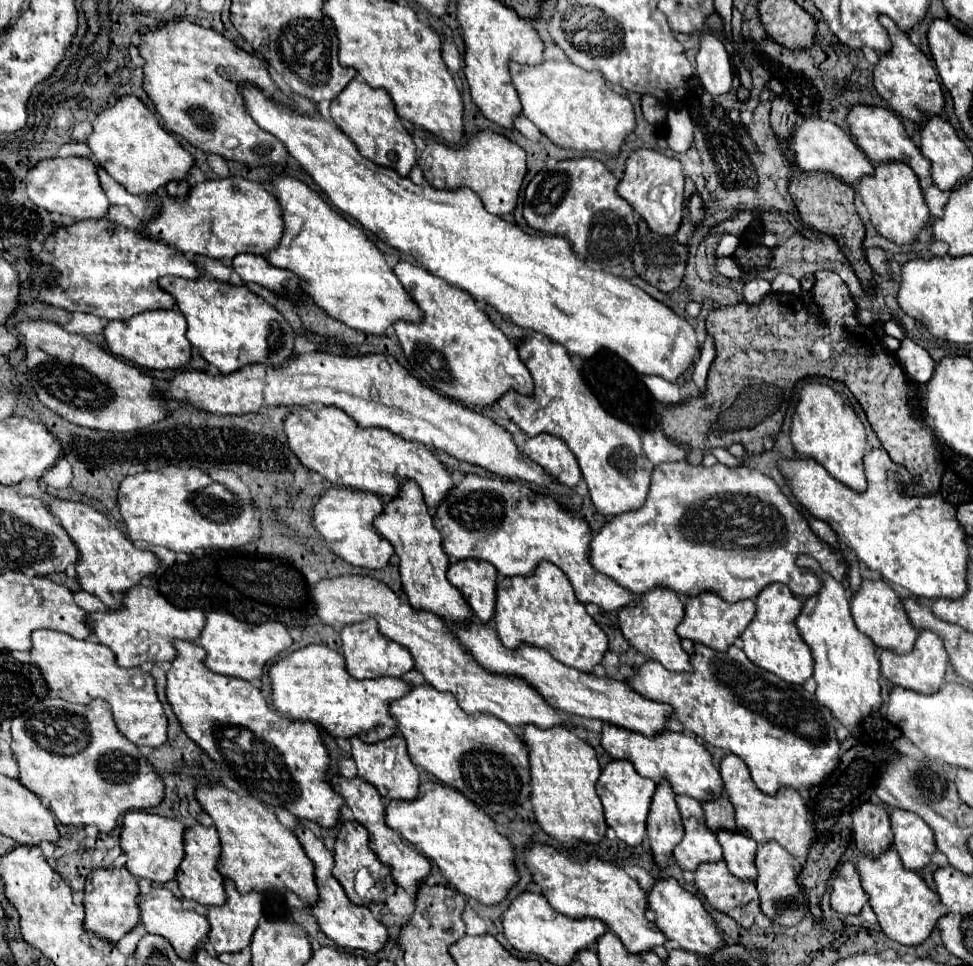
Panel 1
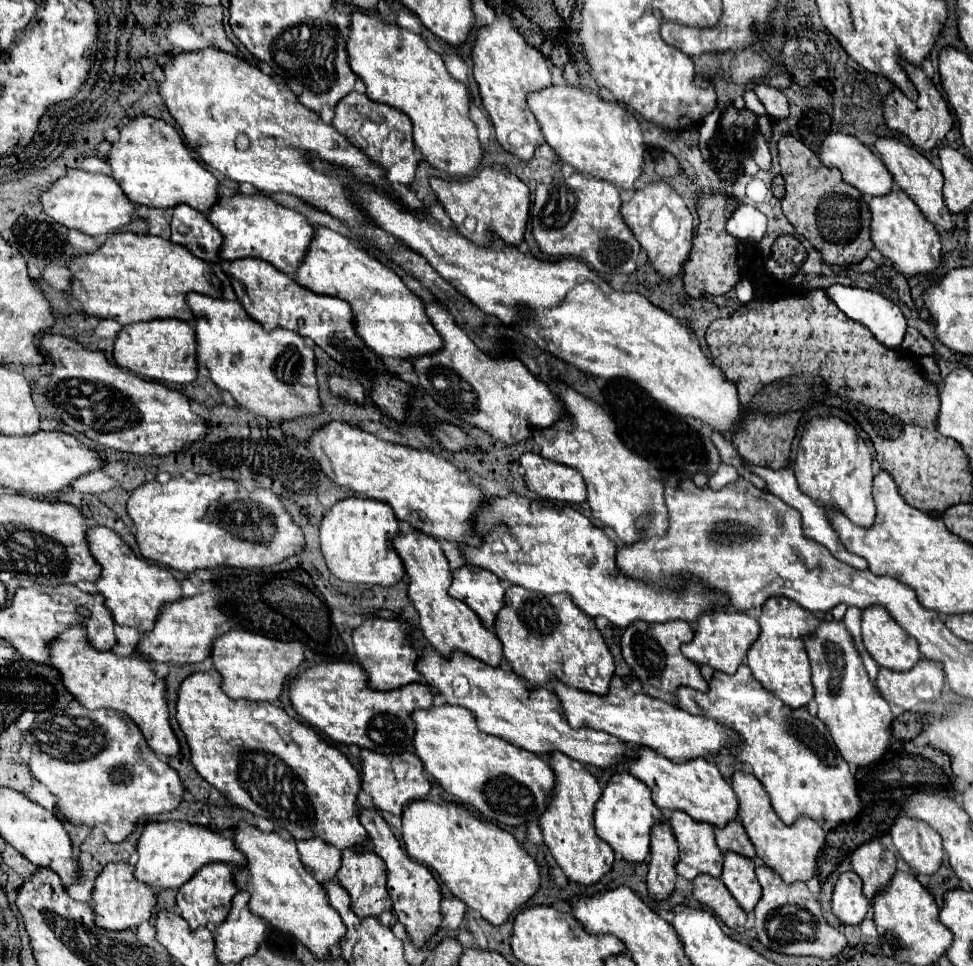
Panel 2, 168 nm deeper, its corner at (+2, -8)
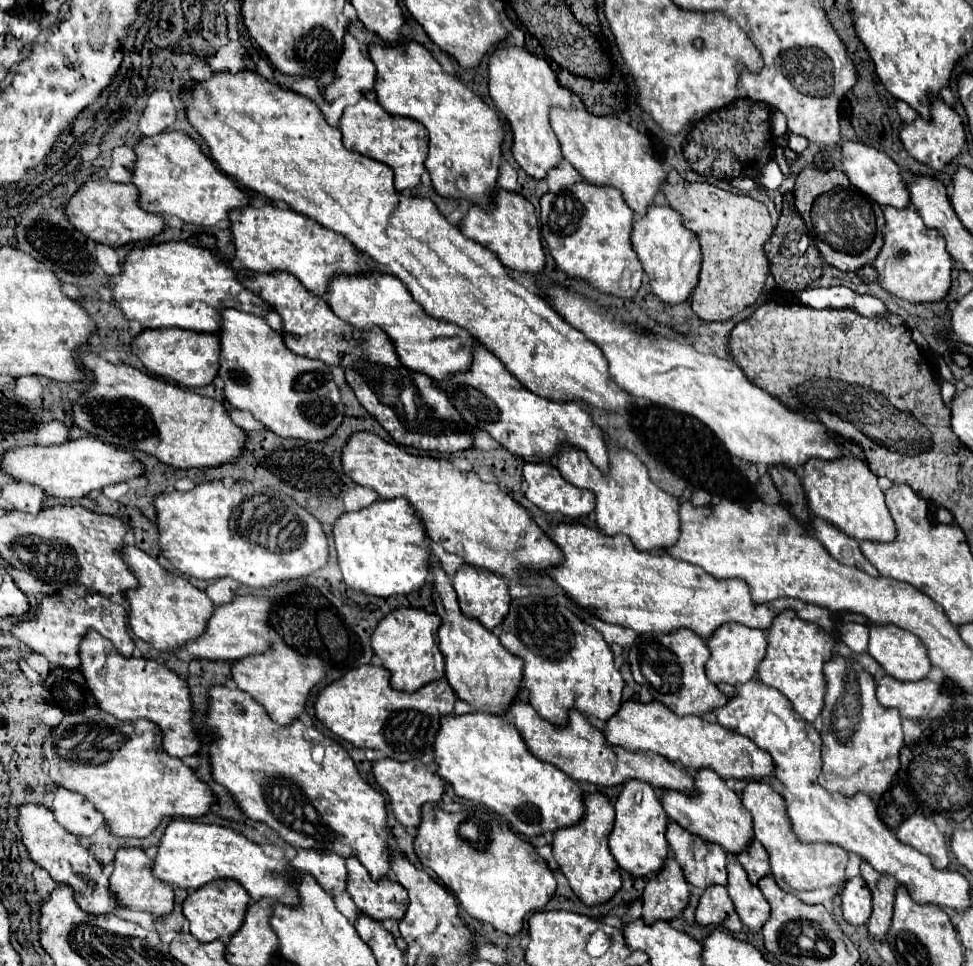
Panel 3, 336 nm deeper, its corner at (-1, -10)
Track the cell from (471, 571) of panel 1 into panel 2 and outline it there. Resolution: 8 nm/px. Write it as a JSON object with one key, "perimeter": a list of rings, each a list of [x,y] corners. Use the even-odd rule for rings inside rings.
{"perimeter":[[[461,566],[453,570],[449,596],[465,602],[479,616],[483,626],[491,630],[495,624],[495,616],[503,604],[503,586],[501,580],[489,570]]]}

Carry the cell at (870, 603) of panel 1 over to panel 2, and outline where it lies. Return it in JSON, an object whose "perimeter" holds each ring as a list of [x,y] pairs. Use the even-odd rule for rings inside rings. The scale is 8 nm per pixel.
{"perimeter":[[[869,608],[863,612],[863,644],[879,666],[889,670],[911,670],[921,652],[917,640],[897,626],[885,608]]]}

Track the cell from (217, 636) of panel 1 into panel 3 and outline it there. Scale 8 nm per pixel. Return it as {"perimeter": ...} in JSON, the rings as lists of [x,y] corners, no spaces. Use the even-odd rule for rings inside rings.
{"perimeter":[[[270,644],[270,648],[264,654],[252,654],[248,658],[242,658],[232,664],[232,680],[234,684],[248,692],[260,706],[266,710],[266,714],[278,722],[278,724],[290,724],[298,714],[304,710],[308,692],[314,684],[318,684],[324,678],[326,670],[316,656],[302,656],[288,648],[286,644]]]}

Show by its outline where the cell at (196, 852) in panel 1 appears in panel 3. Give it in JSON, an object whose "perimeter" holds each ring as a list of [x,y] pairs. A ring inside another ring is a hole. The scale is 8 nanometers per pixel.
{"perimeter":[[[216,880],[210,882],[208,886],[202,886],[194,890],[186,900],[184,900],[184,916],[190,920],[190,932],[194,938],[200,942],[212,942],[212,940],[222,940],[228,942],[230,936],[242,926],[244,922],[244,912],[252,900],[248,898],[248,892],[232,880]]]}

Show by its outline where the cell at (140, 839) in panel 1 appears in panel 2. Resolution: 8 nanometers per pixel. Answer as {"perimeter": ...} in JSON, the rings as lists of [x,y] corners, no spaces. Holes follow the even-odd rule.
{"perimeter":[[[161,820],[145,824],[139,838],[137,854],[139,860],[135,868],[135,878],[153,888],[181,888],[187,880],[195,876],[197,870],[211,862],[231,864],[233,868],[245,868],[247,862],[231,838],[223,838],[207,826],[189,824],[185,820]]]}

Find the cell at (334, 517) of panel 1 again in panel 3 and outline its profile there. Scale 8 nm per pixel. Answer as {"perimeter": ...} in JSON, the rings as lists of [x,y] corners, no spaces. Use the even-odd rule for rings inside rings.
{"perimeter":[[[404,498],[376,500],[370,506],[344,512],[334,524],[334,544],[338,554],[338,566],[344,582],[358,592],[374,596],[396,596],[418,590],[430,564],[430,548],[424,542],[424,526],[416,520],[410,504]]]}

